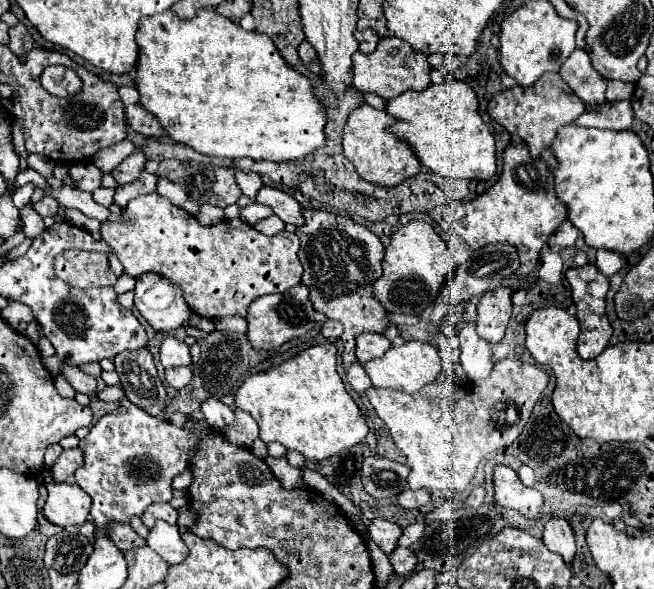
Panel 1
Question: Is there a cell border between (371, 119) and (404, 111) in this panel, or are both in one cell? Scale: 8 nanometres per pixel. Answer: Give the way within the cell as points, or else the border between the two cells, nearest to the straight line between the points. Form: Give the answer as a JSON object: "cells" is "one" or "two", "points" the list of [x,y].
{"cells":"two","points":[[385,110],[397,119],[397,124],[394,124],[394,127],[390,128],[390,130],[395,135],[401,136],[414,148],[415,155],[426,168]]}

